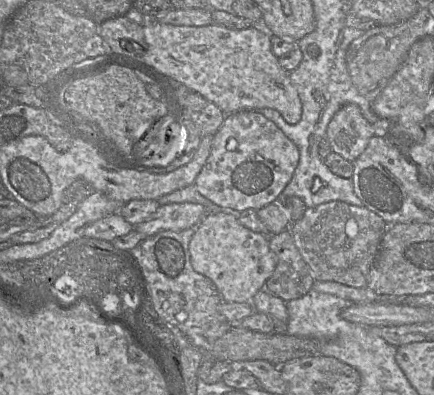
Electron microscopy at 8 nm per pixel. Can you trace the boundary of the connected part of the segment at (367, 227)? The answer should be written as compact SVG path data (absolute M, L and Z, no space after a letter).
M336 200L306 208L303 216L291 224L290 230L315 280L336 281L351 287L365 288L388 226L379 215L365 206Z

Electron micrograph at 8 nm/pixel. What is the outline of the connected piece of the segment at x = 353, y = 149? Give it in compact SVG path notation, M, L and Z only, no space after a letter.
M353 103L342 106L332 117L326 129L332 151L344 159L354 162L368 146L370 139L378 133Z

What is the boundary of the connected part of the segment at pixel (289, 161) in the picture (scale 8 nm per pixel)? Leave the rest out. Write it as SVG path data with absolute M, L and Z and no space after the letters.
M259 111L226 114L222 125L213 135L210 154L194 184L202 196L220 207L236 211L258 210L280 196L292 178L299 156L299 150L294 142Z

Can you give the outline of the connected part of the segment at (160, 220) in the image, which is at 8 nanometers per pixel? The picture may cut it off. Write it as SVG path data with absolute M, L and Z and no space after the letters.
M199 203L164 204L144 221L133 226L137 232L150 237L164 230L181 231L195 228L206 214L205 207Z

